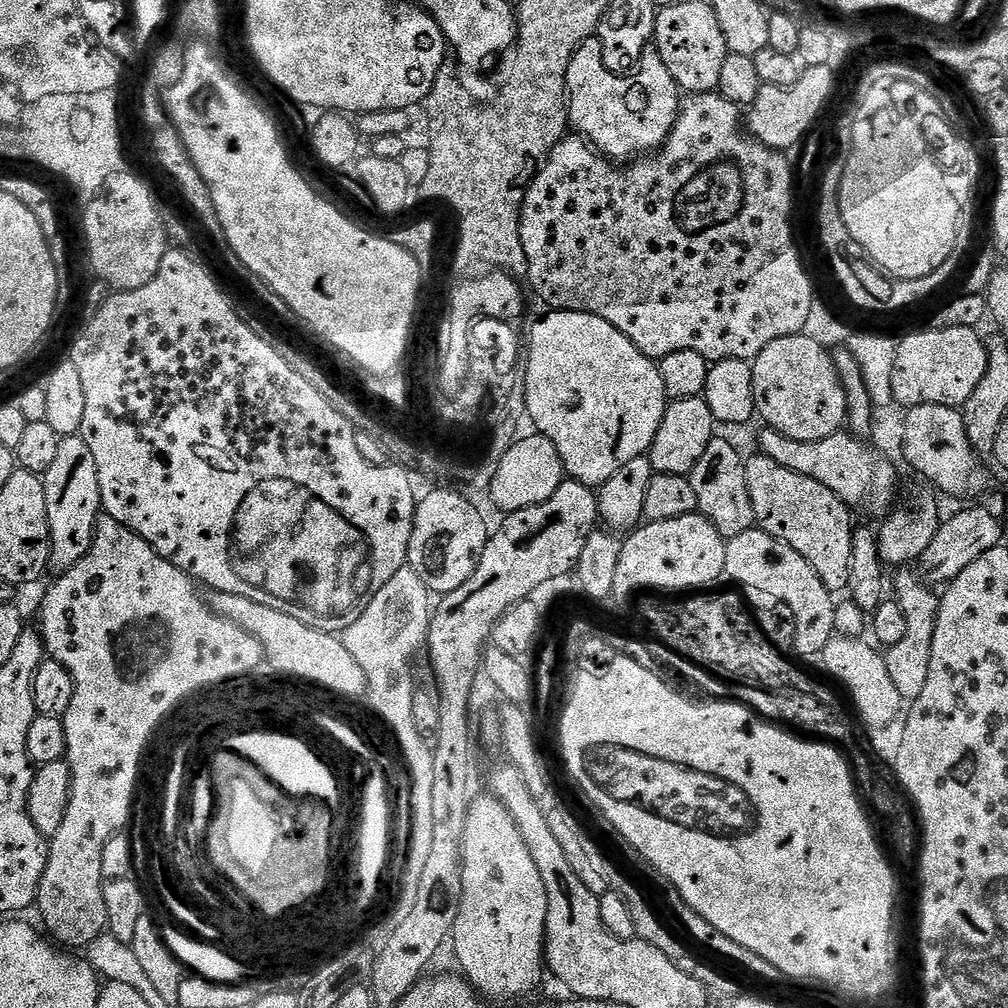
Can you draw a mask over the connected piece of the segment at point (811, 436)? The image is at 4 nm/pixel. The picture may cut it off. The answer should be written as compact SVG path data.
M804 335L787 336L778 338L778 342L770 342L770 346L766 346L766 350L762 350L762 354L758 354L755 360L751 361L754 374L754 402L759 419L764 419L763 423L775 432L786 434L786 438L802 442L814 442L841 431L848 418L847 400L832 355L829 349Z

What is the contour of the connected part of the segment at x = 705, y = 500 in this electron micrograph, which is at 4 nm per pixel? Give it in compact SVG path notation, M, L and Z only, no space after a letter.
M713 438L710 446L706 446L706 454L698 458L698 466L690 474L694 494L698 494L698 512L705 516L721 536L731 538L738 534L746 534L756 524L754 506L750 498L750 486L746 482L746 460L728 440Z

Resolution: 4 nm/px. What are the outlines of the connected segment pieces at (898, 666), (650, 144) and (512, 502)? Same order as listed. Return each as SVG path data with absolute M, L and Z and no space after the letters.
M912 570L897 572L900 573L896 576L894 599L900 603L906 614L906 634L902 642L890 646L883 653L883 658L898 694L904 702L911 702L918 698L918 694L922 694L926 678L930 675L930 646L934 646L934 626L940 610L940 596L932 593L935 591L919 575L916 577Z
M595 38L582 42L582 46L578 46L576 53L568 60L564 83L569 125L585 132L580 134L587 137L591 147L613 162L632 162L663 148L674 122L680 117L682 90L676 85L674 78L670 78L670 70L666 70L666 62L662 62L655 46L644 51L638 67L631 74L615 76L610 70L606 70L602 62L602 42Z
M539 434L525 435L516 441L516 444L510 446L508 450L499 457L498 472L493 478L493 500L505 513L517 512L523 508L529 508L535 504L546 502L546 498L550 498L558 490L558 486L564 483L566 473L564 471L564 463L558 454L558 450L554 446L554 442L550 442L550 438Z

